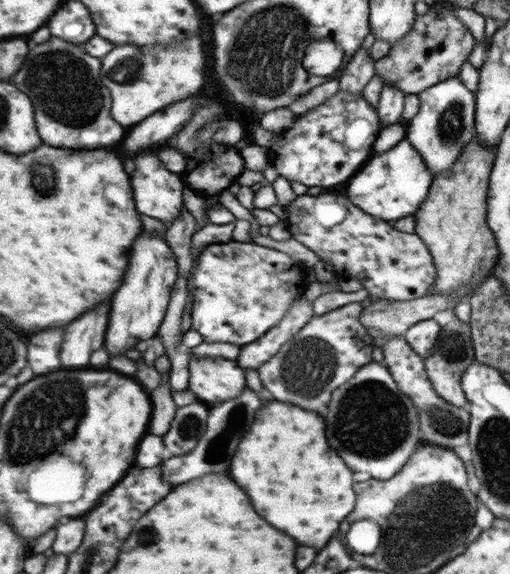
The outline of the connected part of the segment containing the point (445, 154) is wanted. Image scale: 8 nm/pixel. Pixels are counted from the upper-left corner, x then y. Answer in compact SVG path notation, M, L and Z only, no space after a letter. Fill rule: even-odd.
M457 76L439 81L416 96L419 99L419 112L406 125L404 139L410 141L411 148L422 156L432 176L442 175L459 158L469 140L476 134L474 112L477 103Z

